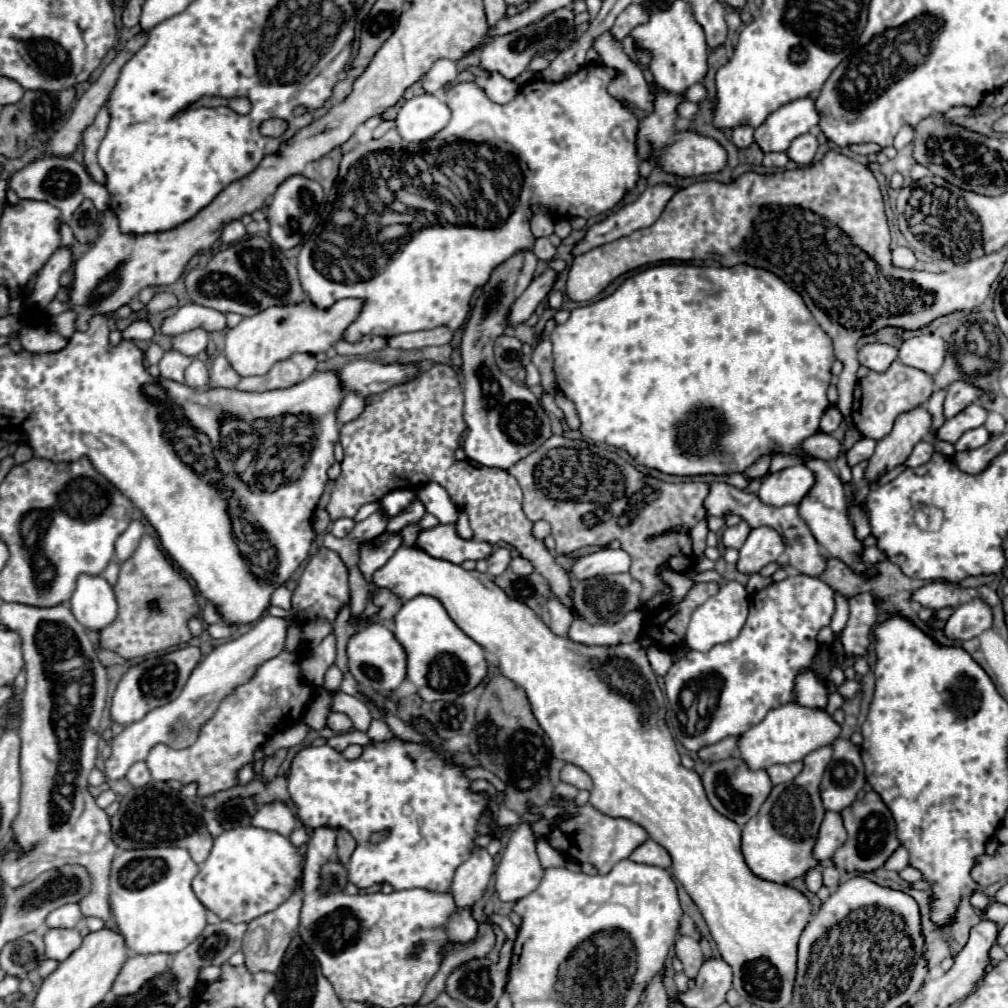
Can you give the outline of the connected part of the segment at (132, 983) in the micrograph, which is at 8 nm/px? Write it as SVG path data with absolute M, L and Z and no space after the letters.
M134 954L126 960L124 968L112 984L112 994L128 996L138 992L150 978L168 968L168 954Z

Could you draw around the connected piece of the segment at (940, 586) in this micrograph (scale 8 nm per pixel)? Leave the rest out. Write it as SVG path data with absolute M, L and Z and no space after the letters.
M931 581L912 594L912 600L924 608L956 608L960 604L960 586L946 581Z

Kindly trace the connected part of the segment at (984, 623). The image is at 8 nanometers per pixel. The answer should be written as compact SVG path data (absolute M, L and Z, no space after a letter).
M970 600L960 604L946 620L944 636L952 640L970 640L980 636L992 626L992 610L982 600Z

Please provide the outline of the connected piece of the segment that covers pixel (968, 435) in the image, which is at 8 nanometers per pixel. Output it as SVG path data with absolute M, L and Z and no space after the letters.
M980 426L980 428L974 428L974 430L964 432L960 436L960 440L954 444L954 448L956 448L956 452L970 450L970 448L980 448L980 446L984 446L988 442L988 438L990 438L988 430L984 426Z

